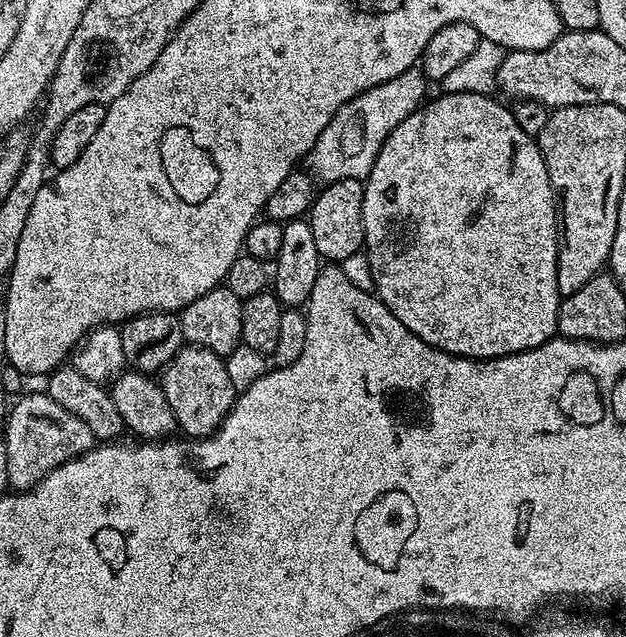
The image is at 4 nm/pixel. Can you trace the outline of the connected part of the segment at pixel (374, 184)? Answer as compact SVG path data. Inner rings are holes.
M445 92L439 93L439 95L439 98L431 97L425 104L419 105L418 109L412 111L404 121L396 124L396 128L392 128L388 140L384 140L384 144L372 164L372 172L364 180L364 208L362 209L364 236L366 237L364 252L372 264L373 293L389 308L392 316L396 316L396 320L400 320L400 324L404 324L404 328L408 328L408 332L420 336L420 340L424 340L429 346L435 346L436 349L453 354L456 358L481 358L485 360L488 358L503 358L509 354L519 354L525 350L535 350L540 344L549 342L551 338L558 334L558 304L560 301L558 285L556 284L560 219L554 189L548 180L548 168L544 164L544 156L540 152L535 135L524 132L524 128L520 128L520 124L516 124L513 109L509 105L507 107L501 106L494 99L494 96L490 94L448 94Z

